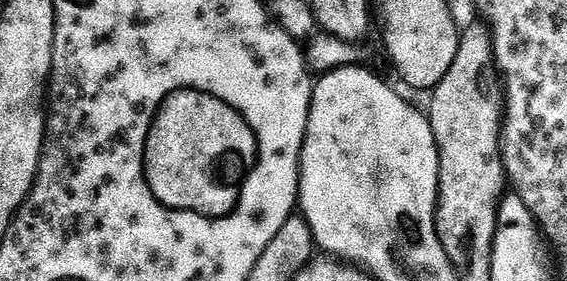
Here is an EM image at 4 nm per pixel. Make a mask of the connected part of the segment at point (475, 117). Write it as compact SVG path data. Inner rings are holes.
M479 25L462 30L453 67L445 71L445 79L441 79L441 83L437 83L429 93L429 120L439 152L435 233L442 245L446 241L463 241L463 237L467 237L467 229L475 225L475 217L471 217L471 213L487 213L487 197L495 193L495 189L487 189L487 181L499 181L499 171L503 168L497 148L497 109L495 113L494 103L483 90L483 68L493 61L491 38L484 26Z

